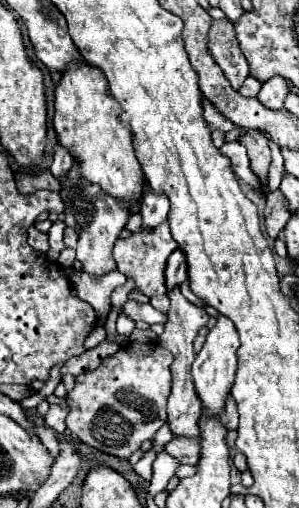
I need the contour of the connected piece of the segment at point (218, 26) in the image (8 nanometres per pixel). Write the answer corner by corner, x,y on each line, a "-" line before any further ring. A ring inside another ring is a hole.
227,19
211,21
209,53
211,53
213,61
221,67
221,71
229,79
229,83
238,91
249,76
249,63
239,49
231,21
227,21

